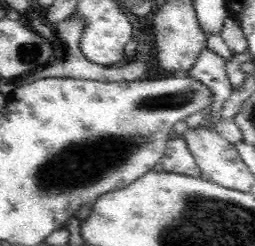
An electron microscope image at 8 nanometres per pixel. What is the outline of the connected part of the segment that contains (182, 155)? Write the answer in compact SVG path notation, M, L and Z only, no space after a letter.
M178 131L168 142L161 163L164 172L201 177L201 170L195 163L195 158L192 156L190 148L188 148L188 142L185 142L184 137Z

